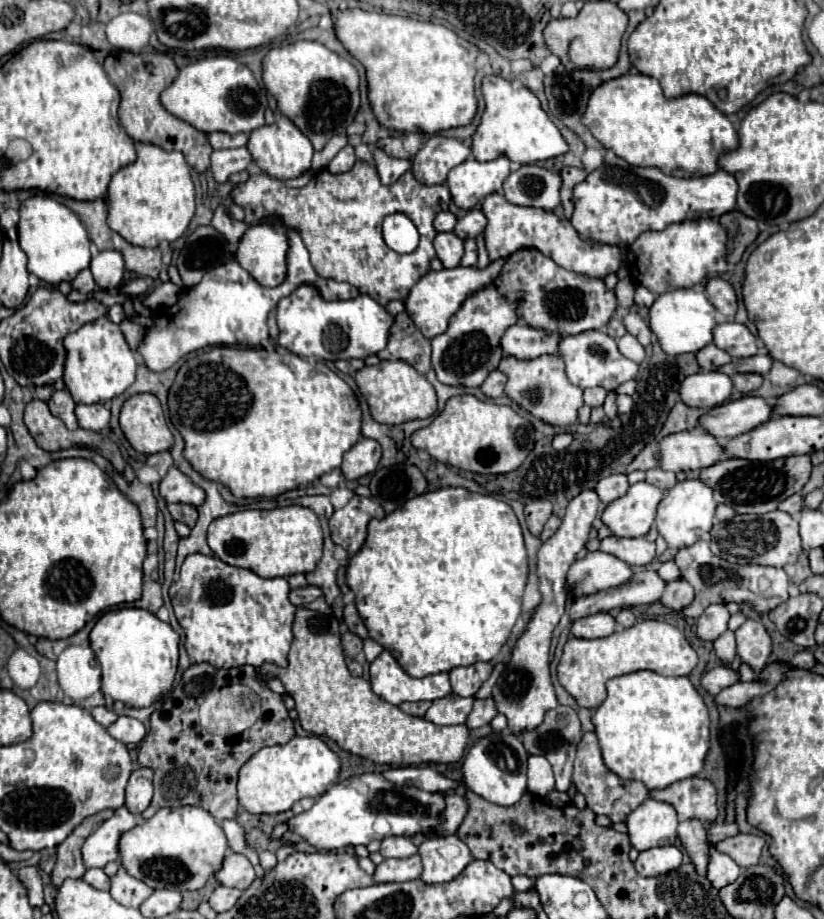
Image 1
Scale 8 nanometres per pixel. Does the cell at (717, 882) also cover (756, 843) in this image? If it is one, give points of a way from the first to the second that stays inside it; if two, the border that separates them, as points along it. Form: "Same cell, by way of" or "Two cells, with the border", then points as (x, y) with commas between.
Two cells, with the border (715, 846), (717, 851), (729, 855), (742, 870)

